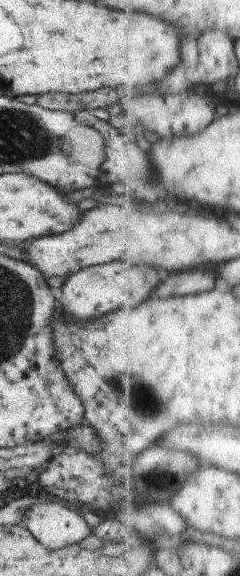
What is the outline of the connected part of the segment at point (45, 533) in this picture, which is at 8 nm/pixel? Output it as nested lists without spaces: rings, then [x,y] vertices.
[[[51,500],[44,504],[35,504],[29,508],[19,525],[25,527],[39,544],[49,550],[77,545],[90,532],[85,520],[77,512],[69,510],[61,503],[51,502]]]

